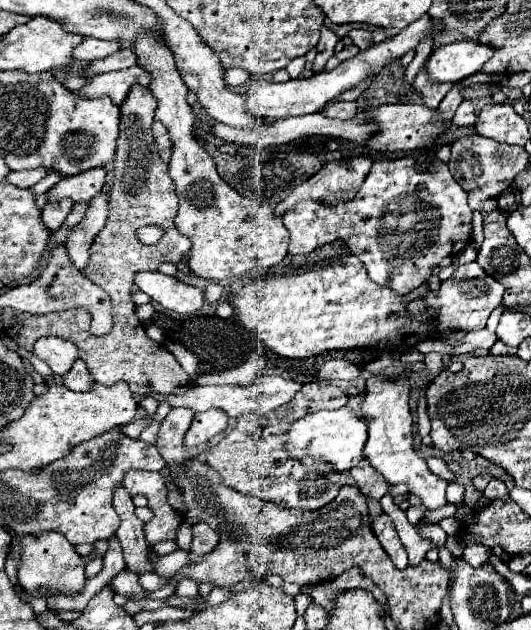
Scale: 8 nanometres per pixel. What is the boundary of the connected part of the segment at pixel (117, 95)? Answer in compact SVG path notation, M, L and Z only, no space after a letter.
M131 66L127 70L117 70L117 72L107 72L107 74L87 78L85 86L79 88L77 94L85 98L109 96L113 104L121 104L133 82L149 86L149 76L141 66Z

